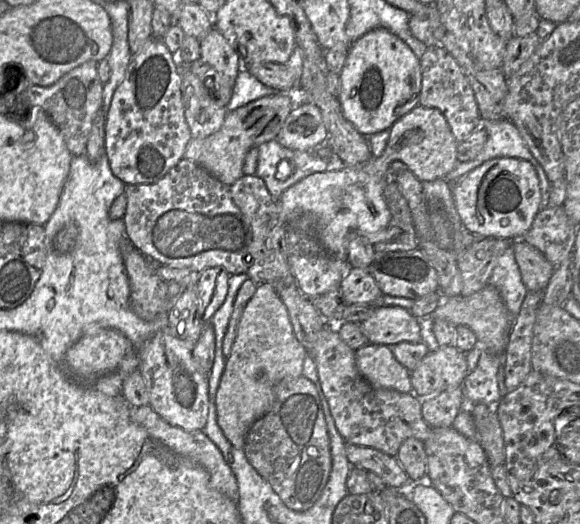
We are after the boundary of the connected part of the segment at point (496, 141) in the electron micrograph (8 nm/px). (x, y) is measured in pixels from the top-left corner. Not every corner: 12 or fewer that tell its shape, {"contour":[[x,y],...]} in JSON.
{"contour":[[510,120],[488,121],[476,158],[457,162],[444,179],[451,186],[485,161],[525,160],[539,179],[539,210],[548,207],[550,182]]}

